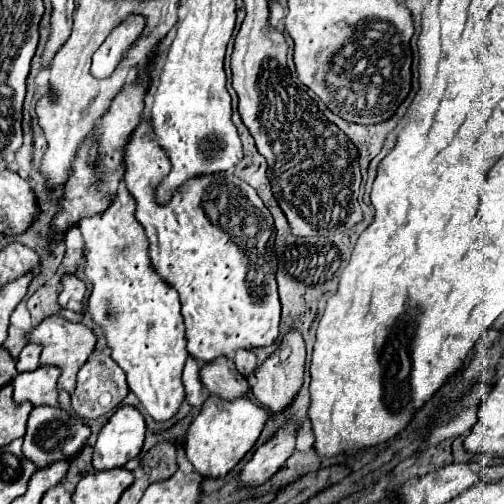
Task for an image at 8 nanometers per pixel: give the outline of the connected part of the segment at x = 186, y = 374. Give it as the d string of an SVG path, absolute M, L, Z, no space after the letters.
M189 357L185 361L185 369L183 369L183 385L187 391L187 401L191 403L191 407L201 409L205 397L201 395L201 381L199 381L199 363Z

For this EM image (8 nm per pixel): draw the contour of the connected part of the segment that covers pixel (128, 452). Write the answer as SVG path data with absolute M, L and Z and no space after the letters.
M119 407L111 419L101 427L101 433L93 451L95 471L105 471L113 467L123 467L129 459L137 457L143 447L145 419L131 407Z

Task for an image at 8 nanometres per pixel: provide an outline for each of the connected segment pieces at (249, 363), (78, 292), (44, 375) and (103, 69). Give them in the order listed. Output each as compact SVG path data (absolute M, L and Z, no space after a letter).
M237 351L237 355L233 357L233 363L235 363L235 367L241 375L247 375L247 373L255 371L257 365L259 365L253 351Z
M65 273L65 275L61 275L61 285L63 285L63 291L59 293L59 305L65 309L71 309L75 313L81 313L83 297L87 291L85 283L81 279L77 279L75 275Z
M37 367L29 373L19 373L13 379L13 401L15 403L33 403L39 405L57 405L57 367Z
M129 15L125 21L121 21L105 39L105 43L97 49L93 55L93 67L91 75L93 77L109 77L123 57L127 55L129 49L133 49L135 41L143 35L147 19L143 15Z

